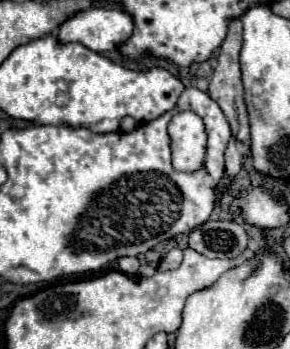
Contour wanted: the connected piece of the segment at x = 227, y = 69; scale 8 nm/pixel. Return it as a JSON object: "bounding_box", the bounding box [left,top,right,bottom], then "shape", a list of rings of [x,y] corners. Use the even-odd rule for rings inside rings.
{"bounding_box":[208,18,250,178],"shape":[[[232,18],[228,22],[228,34],[220,46],[218,64],[214,68],[214,76],[208,86],[208,96],[222,108],[222,112],[232,128],[232,138],[226,148],[226,176],[230,176],[230,178],[234,178],[240,172],[242,158],[250,150],[250,122],[248,122],[244,88],[242,88],[242,74],[240,74],[240,48],[242,48],[242,22],[240,22],[240,18]]]}

